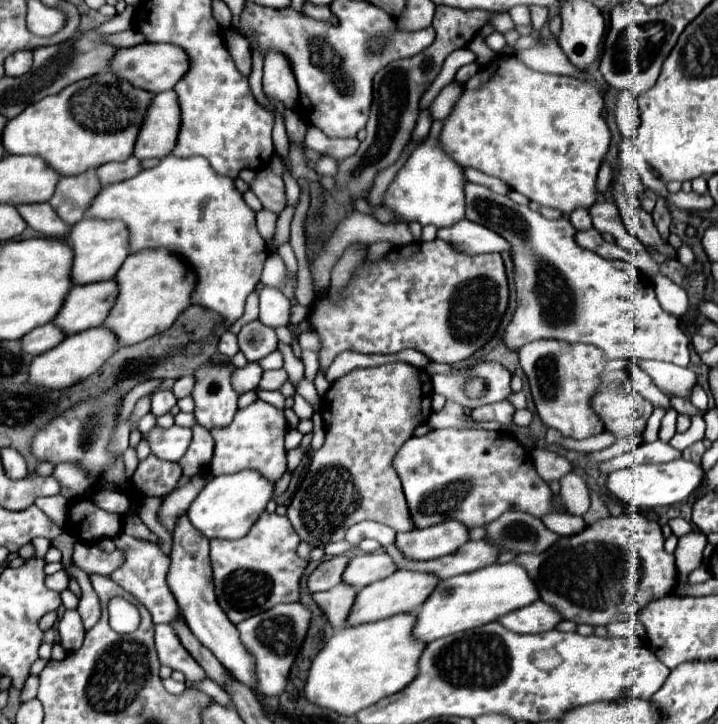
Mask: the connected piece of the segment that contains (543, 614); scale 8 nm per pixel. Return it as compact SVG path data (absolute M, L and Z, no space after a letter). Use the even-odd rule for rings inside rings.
M535 601L535 605L523 607L517 613L511 613L507 617L501 617L499 623L505 625L511 631L519 631L519 633L543 633L543 631L551 631L555 629L559 623L563 621L563 617L559 615L557 609L553 609L553 605L543 603L543 601Z

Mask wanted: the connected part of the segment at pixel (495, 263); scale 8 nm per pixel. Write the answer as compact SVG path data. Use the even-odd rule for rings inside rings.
M431 241L431 243L411 243L411 245L405 245L405 247L395 247L393 251L389 251L387 255L383 255L379 261L375 261L373 265L367 265L363 263L361 269L353 275L353 279L349 281L349 285L343 289L343 301L339 305L331 303L327 297L319 297L315 307L311 309L311 321L313 321L313 329L321 335L323 341L323 349L319 353L319 363L323 369L327 369L333 359L341 353L341 351L363 351L363 353L397 353L397 349L419 349L423 355L427 355L431 361L437 361L437 363L459 363L463 359L467 359L469 355L473 355L479 347L483 347L491 337L493 333L497 331L499 323L501 323L501 317L507 309L507 301L509 301L509 289L507 289L507 277L505 277L505 265L501 261L501 255L499 253L481 253L481 255L465 255L465 253L459 253L455 251L451 245L447 245L445 241Z

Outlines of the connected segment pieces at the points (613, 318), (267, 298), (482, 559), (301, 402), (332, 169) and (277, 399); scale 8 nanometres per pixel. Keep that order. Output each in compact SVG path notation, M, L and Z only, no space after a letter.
M467 183L465 185L467 211L465 217L479 225L489 227L499 233L511 245L511 259L515 267L515 287L517 287L517 309L503 331L503 343L511 351L519 351L525 343L537 341L537 337L553 337L567 343L591 343L607 355L607 359L655 359L687 367L689 363L689 337L681 329L681 323L671 313L663 311L651 279L641 275L641 271L627 261L611 261L601 255L583 249L575 243L575 227L567 217L543 219L541 213L521 207L507 195L495 195L491 189Z
M263 289L259 293L259 321L267 327L281 327L289 321L291 303L277 289Z
M487 539L479 541L469 541L463 547L459 547L455 553L431 559L431 561L413 561L407 557L397 557L397 545L391 543L385 547L385 551L393 557L395 565L399 569L413 569L413 571L425 571L425 573L435 573L441 579L459 575L459 573L471 573L475 569L483 569L491 563L497 561L499 549L497 545L491 545Z
M295 393L293 398L294 398L294 405L292 409L298 416L298 418L300 420L311 419L314 414L313 408L305 401L305 399L302 399L302 397L298 393Z
M321 157L317 163L315 163L315 167L313 167L319 175L335 175L337 173L337 161L333 159L333 157Z
M255 389L257 391L257 397L261 399L261 401L265 401L265 403L271 403L273 407L277 407L277 409L283 409L283 405L285 405L285 397L281 395L281 391L263 391L263 389Z

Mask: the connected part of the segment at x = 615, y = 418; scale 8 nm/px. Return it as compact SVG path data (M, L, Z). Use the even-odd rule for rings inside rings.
M615 383L595 395L593 409L603 419L605 429L617 439L623 439L642 434L653 406L637 393L627 395L623 383Z

